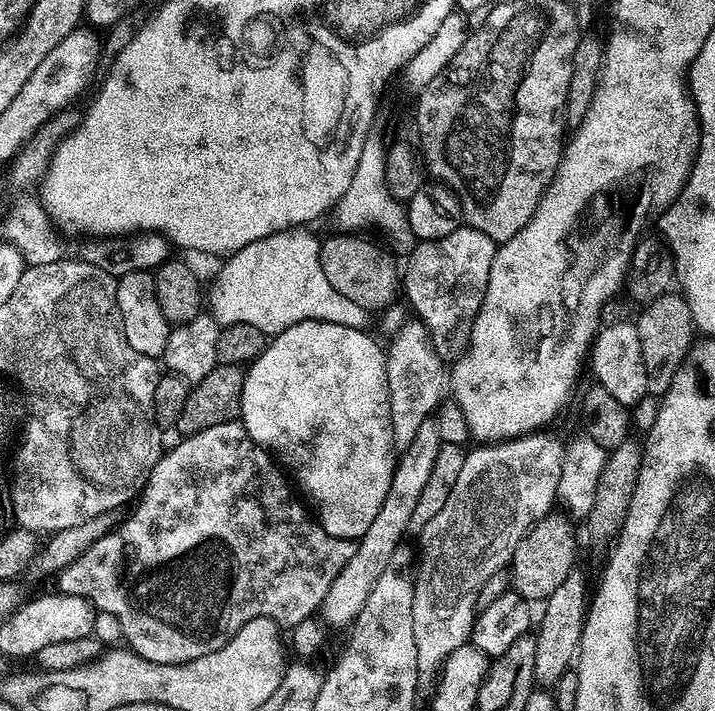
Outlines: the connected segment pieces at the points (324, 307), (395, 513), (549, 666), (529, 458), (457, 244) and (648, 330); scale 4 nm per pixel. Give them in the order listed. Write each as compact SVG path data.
M289 230L287 232L270 232L266 238L258 242L250 242L242 250L232 253L223 261L220 273L212 284L206 296L206 304L210 309L210 315L216 319L217 324L227 326L229 324L245 324L254 326L265 337L277 336L285 332L290 326L294 326L303 320L317 320L318 322L330 322L338 326L350 326L351 328L367 329L369 327L370 313L357 303L350 302L343 294L338 294L329 279L323 274L322 264L319 262L321 241L312 237L308 230Z
M429 418L418 427L414 440L399 453L396 469L390 478L390 490L386 490L386 498L382 498L378 515L374 522L370 522L366 534L362 534L356 541L354 558L350 558L350 562L342 566L334 582L330 582L330 590L326 590L324 603L318 609L319 615L324 615L324 620L330 627L347 629L351 625L362 606L366 606L366 598L370 598L374 582L382 578L382 570L392 564L400 539L409 535L410 514L414 514L414 506L418 504L418 498L422 496L422 490L430 480L441 443L437 421Z
M580 570L572 571L566 582L562 582L562 586L558 586L558 590L554 590L554 594L550 594L547 600L543 601L544 613L541 616L539 613L538 627L534 632L534 680L539 687L540 684L544 687L541 689L551 689L560 681L562 674L573 667L580 650L580 639L589 602L590 590L584 586L584 576Z
M529 434L518 436L515 440L502 440L498 444L487 446L476 446L473 452L469 451L462 462L462 471L458 473L458 478L454 481L454 490L450 490L450 498L446 498L446 506L426 522L426 526L418 534L420 540L420 569L417 567L414 572L414 602L412 603L412 617L414 618L414 650L416 651L416 669L421 677L435 677L443 668L450 654L458 650L458 646L469 643L472 639L472 627L476 621L478 594L482 591L482 586L493 575L499 571L507 569L512 563L512 555L518 546L518 542L527 534L533 524L538 523L544 516L553 511L552 503L557 503L560 490L560 459L564 456L561 441L551 440L548 434Z
M461 226L437 240L421 240L411 252L407 253L408 265L404 264L402 268L403 295L408 295L408 300L416 311L413 312L415 319L425 324L433 350L445 362L455 361L465 343L472 317L476 315L480 307L480 299L484 297L484 288L488 284L488 271L497 247L497 241L482 234L482 230Z
M666 291L645 303L639 309L641 310L640 317L635 317L634 320L638 338L642 342L642 362L646 366L648 390L652 394L662 394L666 391L694 342L692 311L683 295L676 293L675 296L674 292Z

